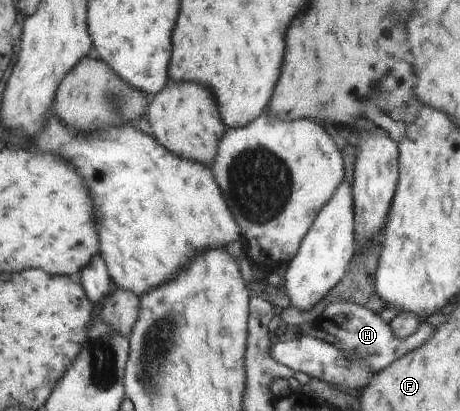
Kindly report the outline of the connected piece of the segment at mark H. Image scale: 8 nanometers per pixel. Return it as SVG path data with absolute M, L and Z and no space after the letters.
M337 300L326 305L323 313L318 317L316 325L325 333L337 337L341 344L335 345L348 356L357 356L365 360L372 367L373 373L385 369L390 363L403 357L408 351L421 347L435 333L435 327L431 327L431 324L421 319L416 333L406 339L397 338L393 334L391 326L385 323L380 315L373 313L373 310L347 300Z

